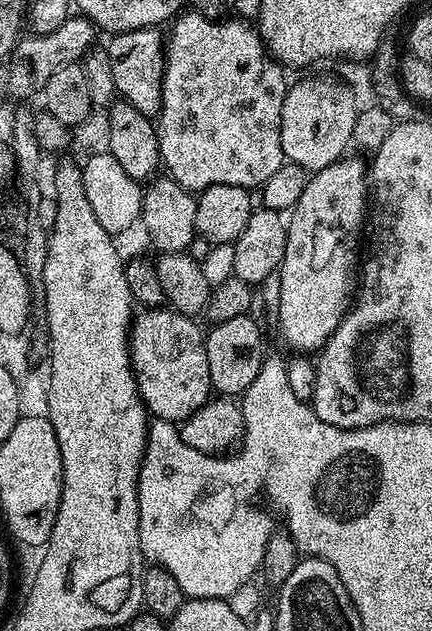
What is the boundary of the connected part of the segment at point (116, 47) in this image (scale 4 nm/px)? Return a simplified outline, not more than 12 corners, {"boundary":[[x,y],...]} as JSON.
{"boundary":[[165,35],[110,36],[105,50],[122,102],[154,120],[161,109]]}

